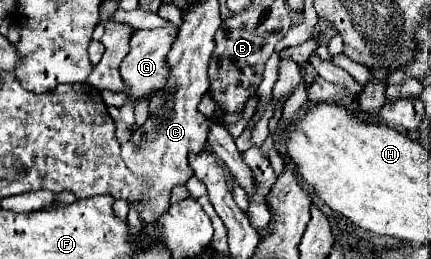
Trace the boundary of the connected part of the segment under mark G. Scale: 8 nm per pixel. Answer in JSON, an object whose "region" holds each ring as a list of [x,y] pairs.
{"region":[[[169,21],[167,27],[161,27],[161,29],[137,29],[133,31],[131,35],[131,51],[127,53],[127,57],[121,61],[121,75],[123,75],[123,81],[125,81],[125,93],[137,101],[139,97],[147,97],[147,93],[151,89],[157,89],[161,85],[167,83],[167,77],[169,77],[169,63],[167,63],[167,55],[171,51],[171,45],[175,41],[179,33],[179,27],[175,23]]]}

